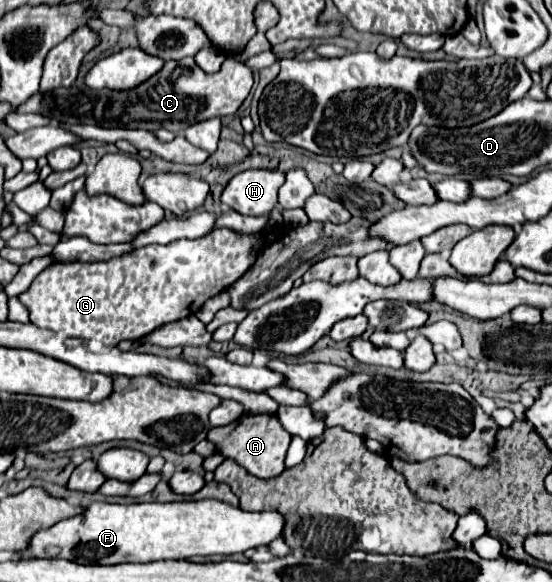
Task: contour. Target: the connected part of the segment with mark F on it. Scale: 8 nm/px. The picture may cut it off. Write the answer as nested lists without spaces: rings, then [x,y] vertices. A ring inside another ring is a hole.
[[[217,499],[203,501],[183,501],[183,503],[133,503],[133,505],[113,505],[113,503],[89,503],[85,511],[55,523],[51,529],[43,529],[31,537],[25,551],[19,555],[25,559],[67,559],[81,565],[115,565],[115,563],[149,563],[161,559],[189,559],[195,555],[233,555],[243,553],[251,547],[269,545],[273,539],[281,537],[283,517],[277,511],[243,511],[231,507]]]

